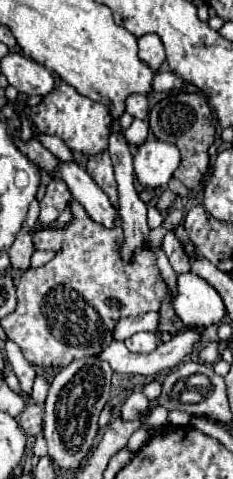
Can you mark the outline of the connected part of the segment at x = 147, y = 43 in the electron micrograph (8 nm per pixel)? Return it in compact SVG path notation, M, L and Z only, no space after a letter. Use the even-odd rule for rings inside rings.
M145 34L139 38L139 58L151 68L159 70L165 62L165 50L157 34Z

